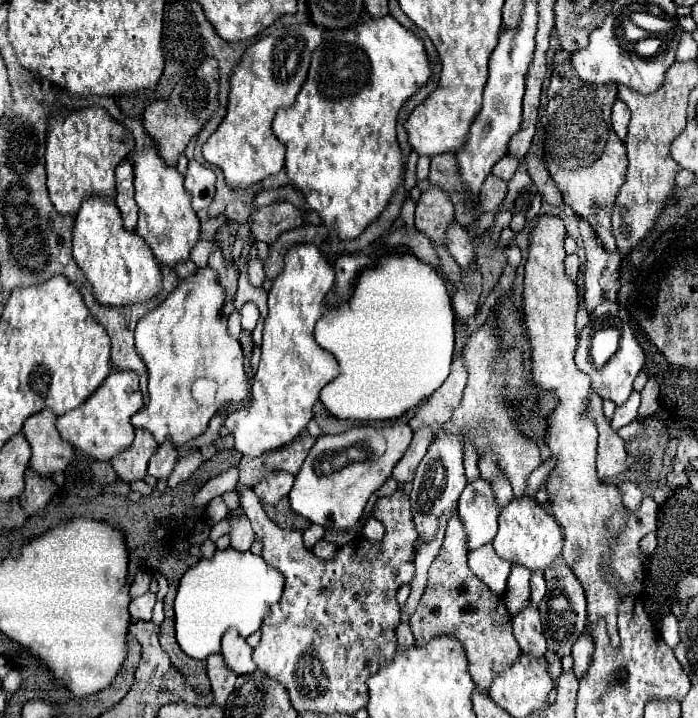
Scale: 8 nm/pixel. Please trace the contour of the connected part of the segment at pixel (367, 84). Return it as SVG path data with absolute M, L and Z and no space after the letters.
M393 15L371 19L365 25L345 31L325 31L323 43L313 53L307 81L295 105L281 109L273 121L275 137L287 147L285 171L289 183L297 187L307 205L341 239L353 239L373 223L395 195L405 161L397 143L397 115L405 101L417 93L431 77L423 41L407 31Z

